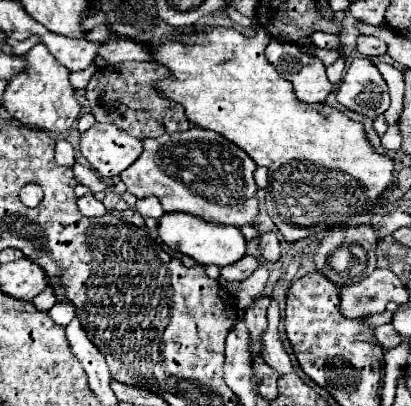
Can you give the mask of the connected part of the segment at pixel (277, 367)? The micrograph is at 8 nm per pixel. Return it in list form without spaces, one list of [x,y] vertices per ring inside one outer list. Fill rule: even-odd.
[[[272,299],[270,307],[268,307],[268,327],[262,335],[262,351],[260,357],[264,359],[264,363],[268,363],[274,371],[278,371],[280,375],[286,375],[292,371],[292,361],[280,341],[280,333],[278,333],[278,321],[280,321],[280,309],[278,303]]]

